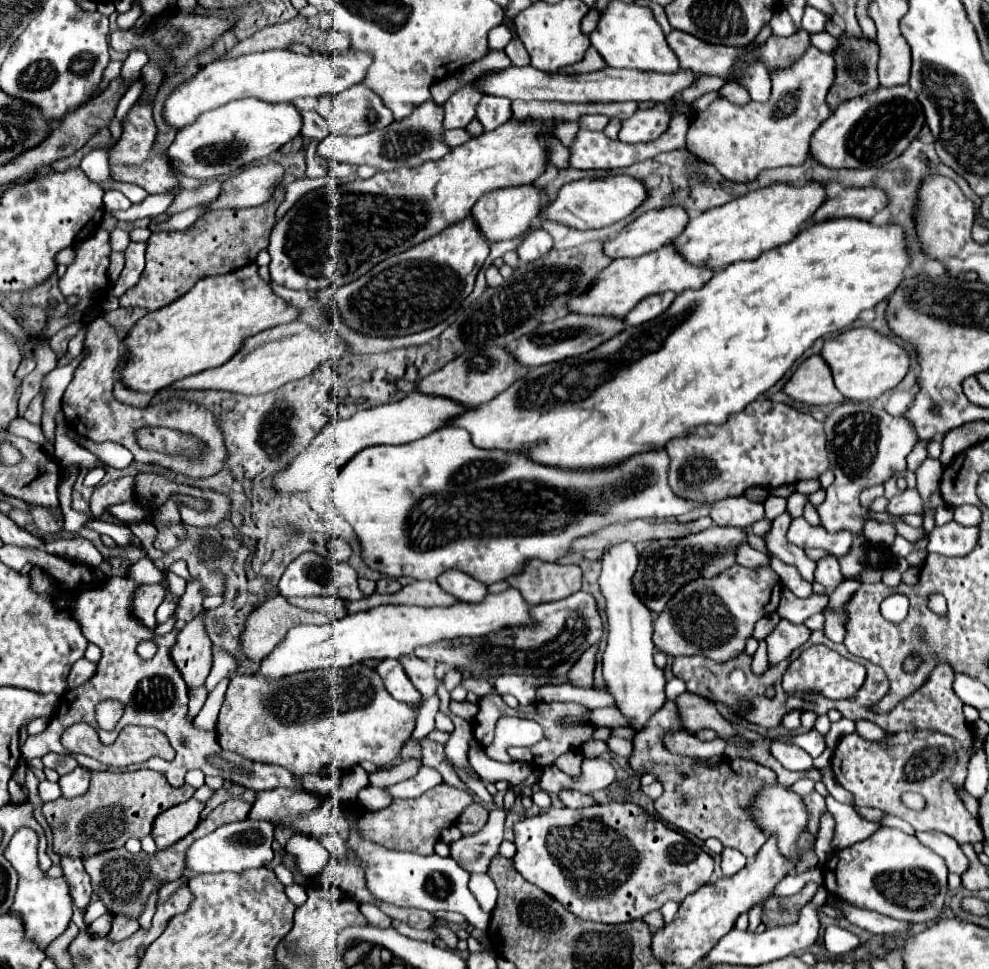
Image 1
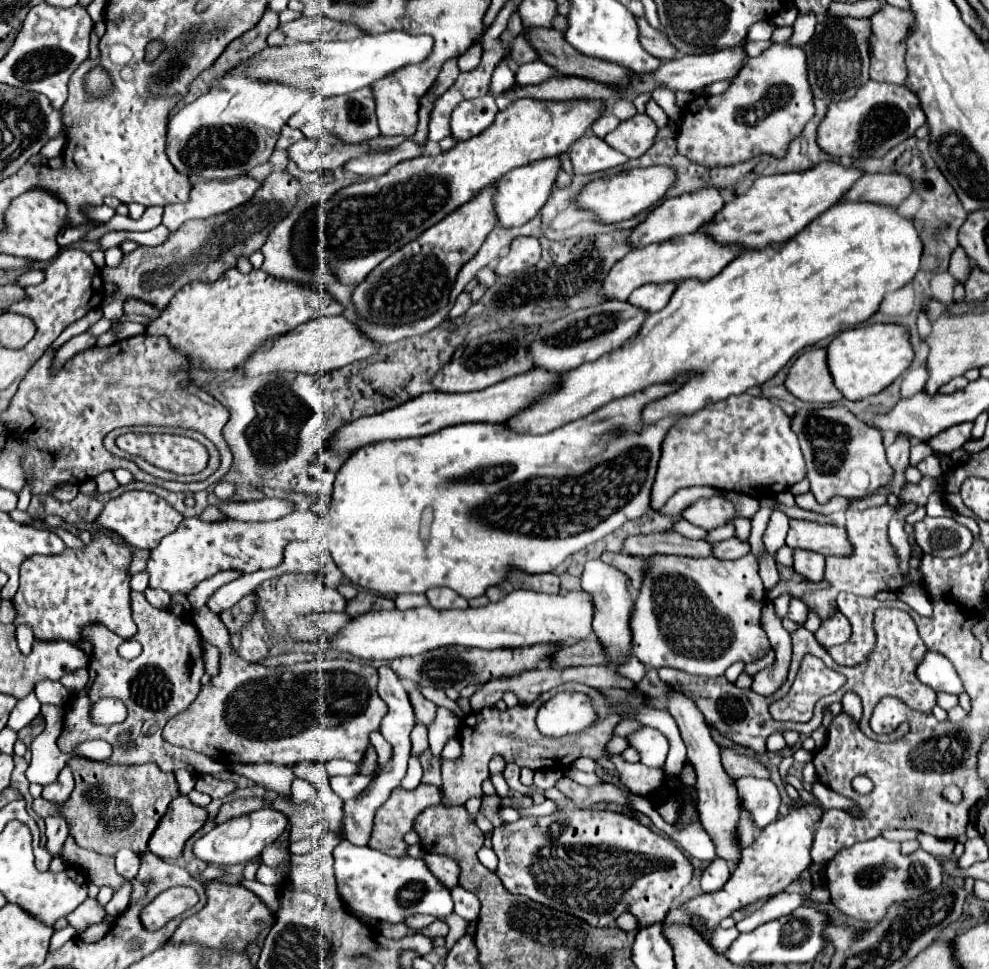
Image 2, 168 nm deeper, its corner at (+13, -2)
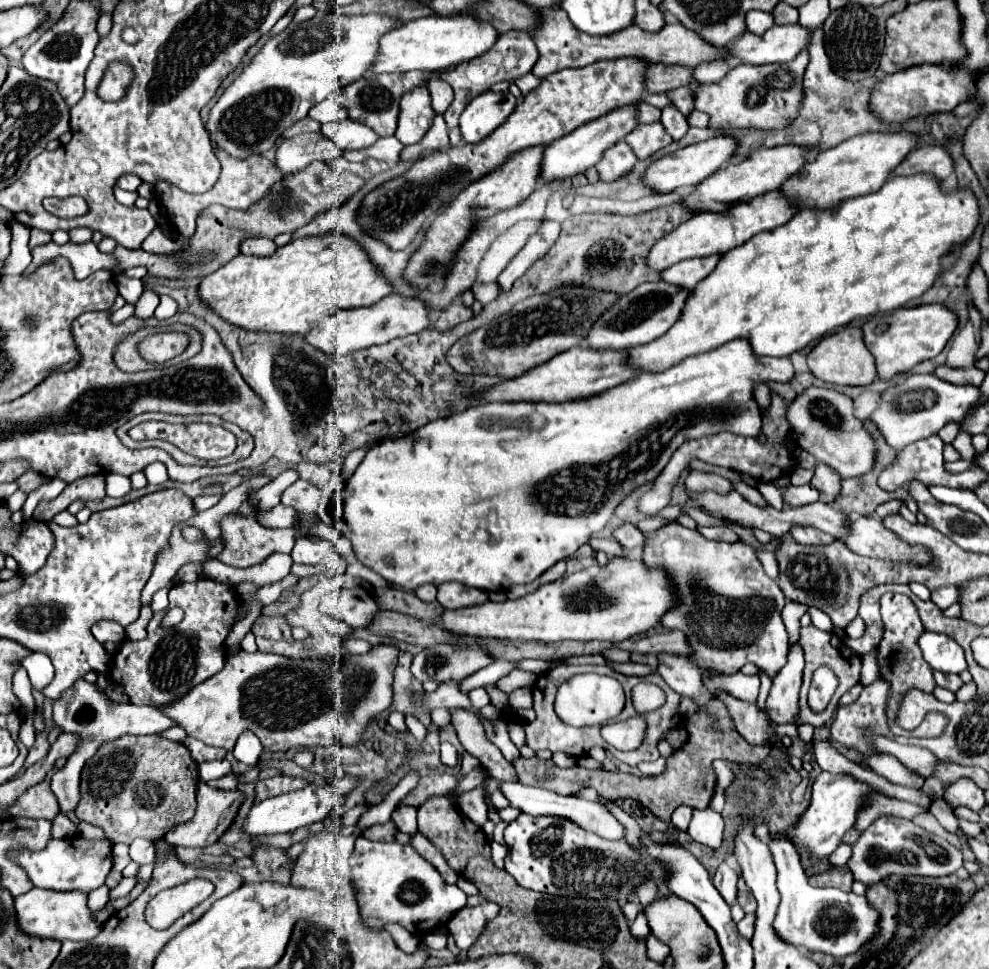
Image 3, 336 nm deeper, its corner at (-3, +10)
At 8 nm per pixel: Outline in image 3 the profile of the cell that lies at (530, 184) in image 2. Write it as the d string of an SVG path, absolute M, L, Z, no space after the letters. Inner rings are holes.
M630 103L630 107L618 107L616 111L604 115L604 119L596 119L596 123L584 123L584 127L578 127L572 131L572 135L566 135L564 139L558 139L556 143L550 143L544 151L544 161L542 161L542 179L544 181L554 181L554 179L566 179L576 173L584 173L588 167L596 165L604 151L618 141L622 141L628 131L636 127L636 103Z

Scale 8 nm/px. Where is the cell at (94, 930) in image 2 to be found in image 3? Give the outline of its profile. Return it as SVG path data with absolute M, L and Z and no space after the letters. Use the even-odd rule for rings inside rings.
M34 887L32 891L16 897L16 911L20 929L42 939L84 941L96 937L102 929L102 925L92 919L92 911L88 909L88 895L84 895L84 891L48 891Z

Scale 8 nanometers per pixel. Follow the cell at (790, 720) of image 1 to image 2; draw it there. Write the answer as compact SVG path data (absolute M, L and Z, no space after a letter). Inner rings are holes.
M776 731L767 738L766 749L768 751L780 751L784 747L786 747L786 742L781 732Z

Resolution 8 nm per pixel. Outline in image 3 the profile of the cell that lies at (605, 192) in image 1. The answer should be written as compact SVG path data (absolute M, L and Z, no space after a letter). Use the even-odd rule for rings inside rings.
M724 135L696 143L696 145L688 145L684 149L678 149L672 155L666 155L666 157L654 161L646 171L644 183L650 185L652 189L656 189L658 193L670 193L680 187L694 187L694 185L702 183L706 177L710 177L716 169L726 165L736 155L736 149L738 149L738 141L734 137L724 137Z

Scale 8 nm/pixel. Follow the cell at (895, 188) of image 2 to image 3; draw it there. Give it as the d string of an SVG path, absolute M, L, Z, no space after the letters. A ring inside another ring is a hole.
M924 145L914 149L896 169L894 175L914 175L914 173L932 173L940 179L946 179L954 171L950 153L938 145Z

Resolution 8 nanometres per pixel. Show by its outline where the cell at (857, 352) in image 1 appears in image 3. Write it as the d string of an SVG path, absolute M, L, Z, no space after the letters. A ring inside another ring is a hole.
M940 303L898 309L888 315L876 315L864 323L864 341L876 359L878 379L892 379L898 373L910 371L914 365L936 357L958 327L958 317Z

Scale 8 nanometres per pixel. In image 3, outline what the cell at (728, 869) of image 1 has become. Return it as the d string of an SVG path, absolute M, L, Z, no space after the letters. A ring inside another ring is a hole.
M722 863L714 875L714 887L720 891L720 895L730 907L736 901L736 881L738 881L738 873L732 867L728 867L728 863Z

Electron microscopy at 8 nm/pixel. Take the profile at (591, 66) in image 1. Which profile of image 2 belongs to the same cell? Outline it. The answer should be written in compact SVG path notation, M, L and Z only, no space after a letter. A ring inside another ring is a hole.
M532 61L528 65L522 65L516 69L516 81L520 85L530 85L530 83L542 83L550 77L554 77L558 71L554 67L548 67L546 63L540 63L538 61Z

